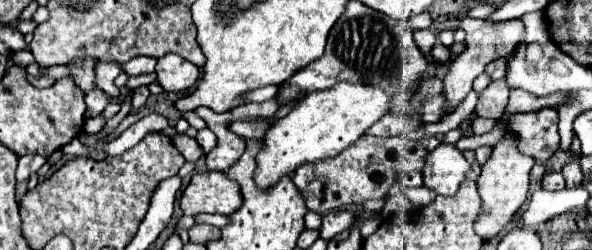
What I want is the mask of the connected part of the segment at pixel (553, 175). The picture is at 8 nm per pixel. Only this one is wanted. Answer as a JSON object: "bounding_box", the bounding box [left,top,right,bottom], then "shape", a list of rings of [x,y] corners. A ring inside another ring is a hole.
{"bounding_box":[541,172,565,190],"shape":[[[549,172],[549,174],[543,176],[541,186],[543,186],[545,190],[563,190],[563,188],[565,188],[565,178],[563,178],[563,174],[559,174],[559,172]]]}

